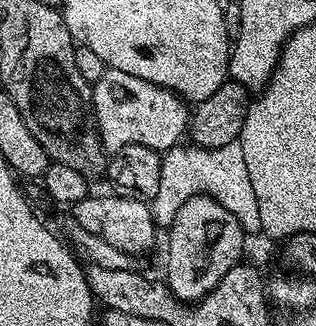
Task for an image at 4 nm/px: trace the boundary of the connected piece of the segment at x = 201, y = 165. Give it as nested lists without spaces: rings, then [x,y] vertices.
[[[239,140],[214,148],[199,147],[193,143],[179,143],[161,154],[161,180],[158,190],[149,203],[152,219],[162,229],[171,228],[174,217],[190,197],[199,194],[210,195],[224,208],[229,209],[244,227],[245,234],[259,234],[258,197],[250,180],[246,160]]]

